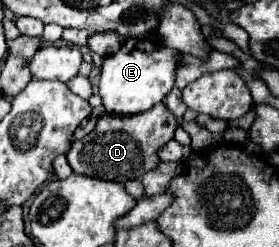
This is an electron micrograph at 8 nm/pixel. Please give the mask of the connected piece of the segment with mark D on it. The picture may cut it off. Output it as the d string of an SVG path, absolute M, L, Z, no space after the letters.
M155 105L149 113L139 113L133 117L119 117L119 115L103 115L97 121L97 127L79 141L73 141L67 161L73 173L89 175L105 181L125 183L131 179L141 179L147 171L155 169L159 161L159 147L173 139L173 131L177 129L177 121L165 105Z

